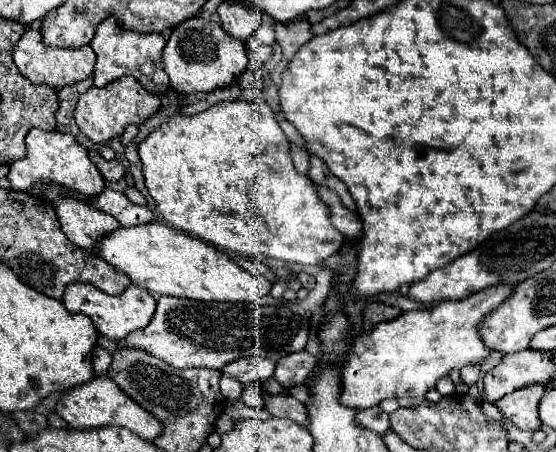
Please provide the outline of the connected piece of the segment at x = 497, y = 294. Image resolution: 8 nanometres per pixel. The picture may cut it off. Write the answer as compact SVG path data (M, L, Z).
M515 284L489 286L485 290L475 292L467 300L441 302L427 310L403 312L399 318L381 322L381 324L373 326L371 332L359 334L353 342L353 350L349 352L343 372L341 372L341 388L343 388L341 402L349 408L363 410L363 408L377 406L385 398L397 398L397 400L399 398L419 398L419 400L423 400L425 394L435 388L435 380L447 378L451 374L451 370L461 370L463 366L481 366L493 354L493 350L489 350L485 346L485 342L481 342L479 322L485 320L485 314L489 314L491 310L497 310L497 306L501 306L501 302L509 296L509 292L513 294L513 290L515 290Z

